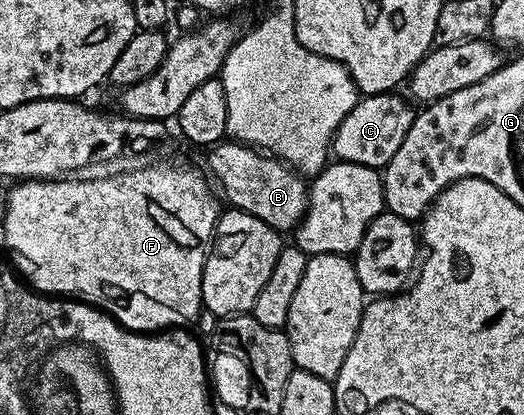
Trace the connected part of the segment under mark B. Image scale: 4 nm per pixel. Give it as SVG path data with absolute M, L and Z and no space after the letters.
M223 140L209 147L207 154L210 155L206 158L205 169L216 183L221 197L225 201L227 198L233 209L248 212L279 232L293 231L301 222L306 214L308 197L308 182L303 175L283 161L233 140Z

